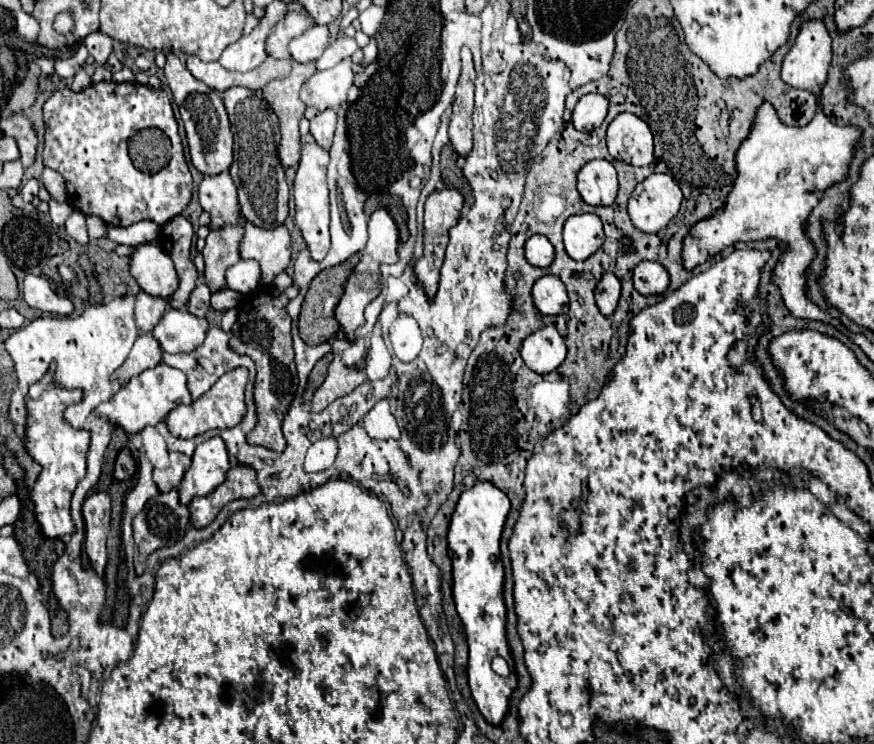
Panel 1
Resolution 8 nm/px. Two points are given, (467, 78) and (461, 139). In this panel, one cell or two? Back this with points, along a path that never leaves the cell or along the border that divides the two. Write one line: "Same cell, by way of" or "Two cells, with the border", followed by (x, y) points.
Same cell, by way of (456, 133)

